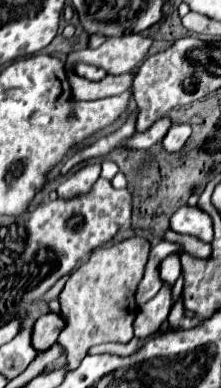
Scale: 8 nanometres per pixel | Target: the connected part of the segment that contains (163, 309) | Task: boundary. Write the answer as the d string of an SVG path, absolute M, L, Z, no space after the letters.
M163 284L159 294L153 300L149 300L149 304L139 308L135 324L133 324L137 338L151 336L161 328L161 324L167 320L167 316L171 312L171 306L173 306L171 294L173 294L173 286Z

